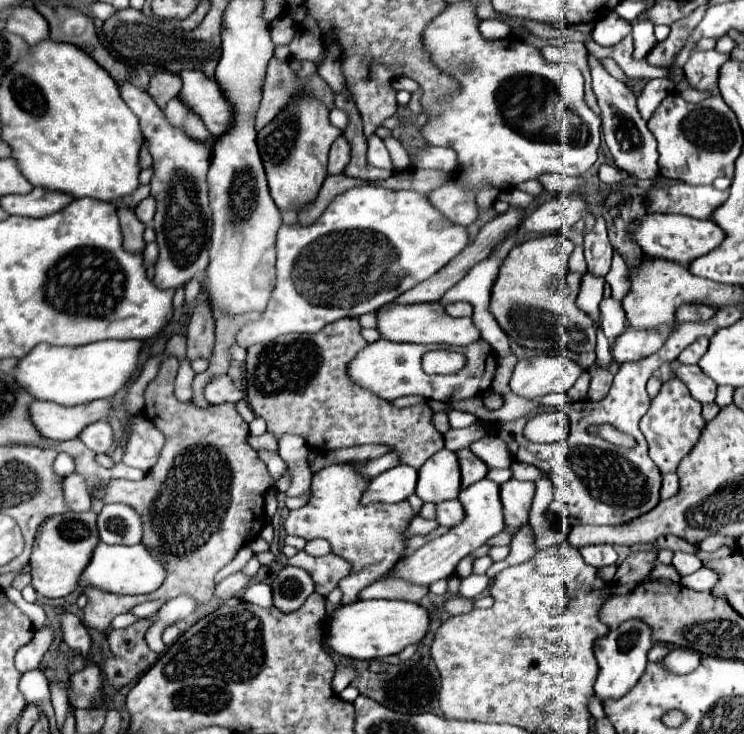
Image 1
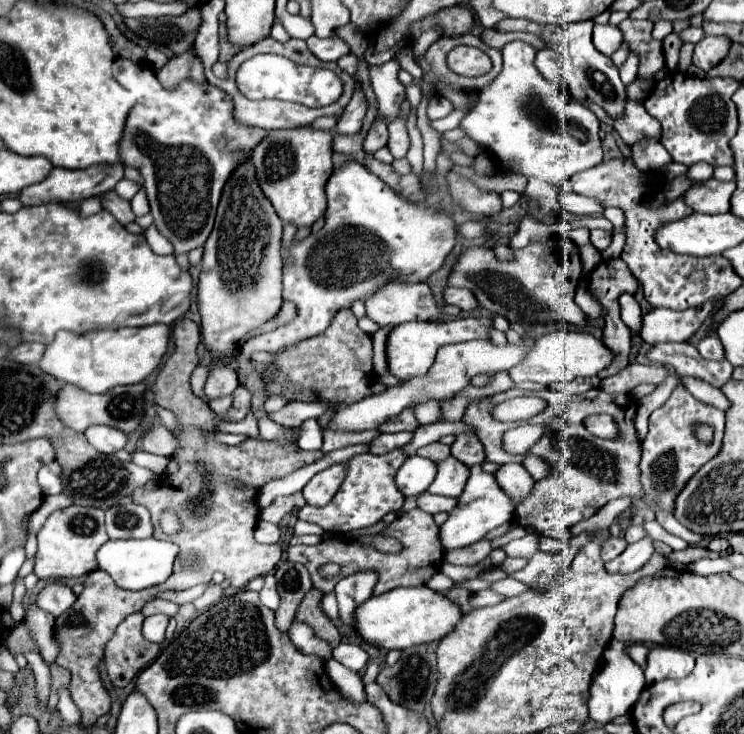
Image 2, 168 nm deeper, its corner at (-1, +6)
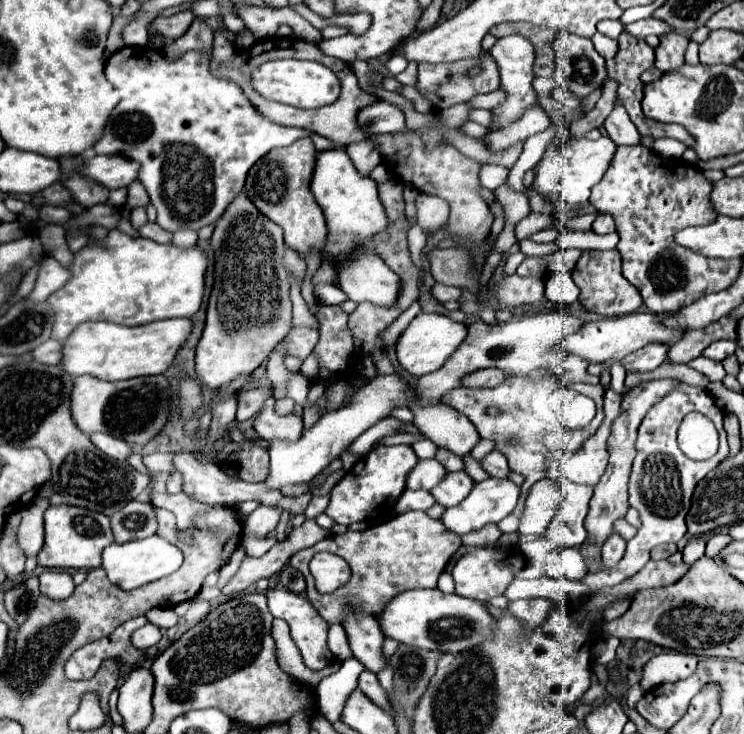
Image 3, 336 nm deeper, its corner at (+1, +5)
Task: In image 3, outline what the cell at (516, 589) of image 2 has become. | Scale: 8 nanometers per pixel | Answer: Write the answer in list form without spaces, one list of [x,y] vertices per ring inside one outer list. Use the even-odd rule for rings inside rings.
[[[680,384],[674,392],[666,394],[658,404],[654,404],[648,414],[644,416],[640,430],[638,430],[638,440],[636,440],[636,458],[632,464],[632,474],[630,474],[630,482],[628,482],[628,494],[630,494],[630,506],[636,508],[640,512],[640,520],[642,520],[642,528],[638,530],[638,534],[628,542],[626,554],[624,558],[612,566],[612,568],[602,568],[594,574],[586,574],[580,582],[570,582],[570,580],[556,580],[550,576],[542,576],[536,580],[514,580],[504,596],[512,602],[512,600],[520,600],[520,598],[552,598],[554,602],[562,602],[562,604],[574,604],[582,598],[586,598],[586,594],[600,590],[604,586],[614,586],[620,584],[622,580],[634,576],[638,570],[642,570],[646,566],[646,562],[650,560],[650,550],[658,544],[668,544],[668,542],[678,542],[684,534],[686,534],[686,514],[690,508],[690,498],[694,492],[694,486],[720,462],[728,456],[728,442],[726,442],[726,432],[722,428],[722,418],[724,418],[724,410],[716,404],[716,400],[704,390],[704,388],[696,388],[696,386],[688,386],[688,384]],[[688,412],[702,412],[704,416],[708,416],[714,426],[720,432],[720,448],[718,454],[710,460],[704,462],[696,462],[686,458],[686,454],[682,450],[678,450],[676,444],[676,430],[682,422],[682,418]]]

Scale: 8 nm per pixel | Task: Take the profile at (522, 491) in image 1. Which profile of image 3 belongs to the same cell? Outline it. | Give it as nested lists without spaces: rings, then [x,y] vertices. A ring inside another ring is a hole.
[[[492,450],[492,452],[482,460],[482,468],[484,468],[490,476],[494,476],[494,478],[508,478],[508,476],[510,476],[510,468],[508,468],[506,458],[504,458],[500,452],[496,452],[496,450]]]

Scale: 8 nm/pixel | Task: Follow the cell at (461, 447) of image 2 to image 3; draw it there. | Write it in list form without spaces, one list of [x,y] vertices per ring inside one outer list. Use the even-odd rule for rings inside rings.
[[[446,404],[436,406],[416,406],[414,412],[414,424],[416,428],[430,438],[436,446],[444,446],[456,456],[464,458],[470,454],[470,450],[480,442],[480,436],[474,428],[474,424],[460,412],[452,410]]]

